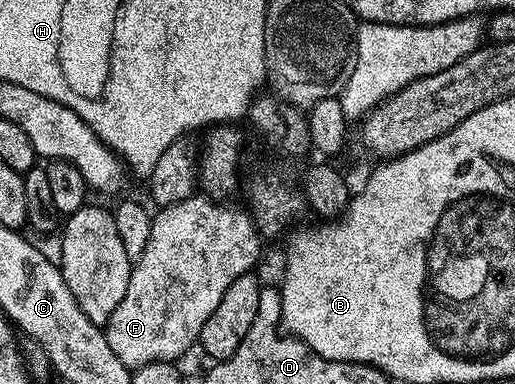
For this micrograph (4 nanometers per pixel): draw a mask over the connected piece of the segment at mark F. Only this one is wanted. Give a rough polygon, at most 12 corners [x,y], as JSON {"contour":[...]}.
{"contour":[[208,196],[153,214],[103,327],[136,368],[195,346],[260,260],[252,217]]}

